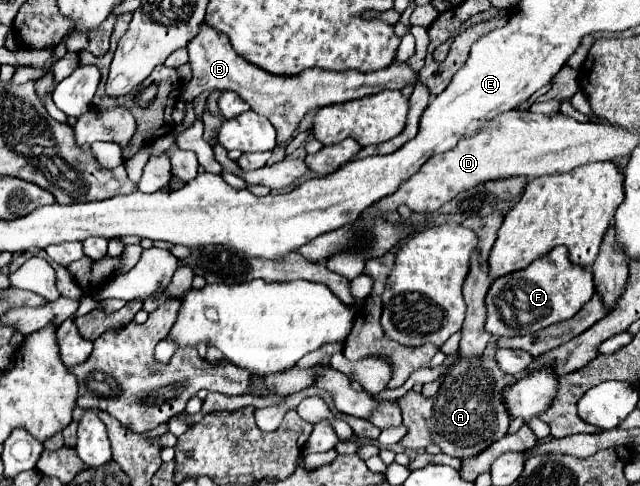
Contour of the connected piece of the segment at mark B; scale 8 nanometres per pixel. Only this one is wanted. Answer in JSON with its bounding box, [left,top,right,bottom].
[182,24,418,144]

